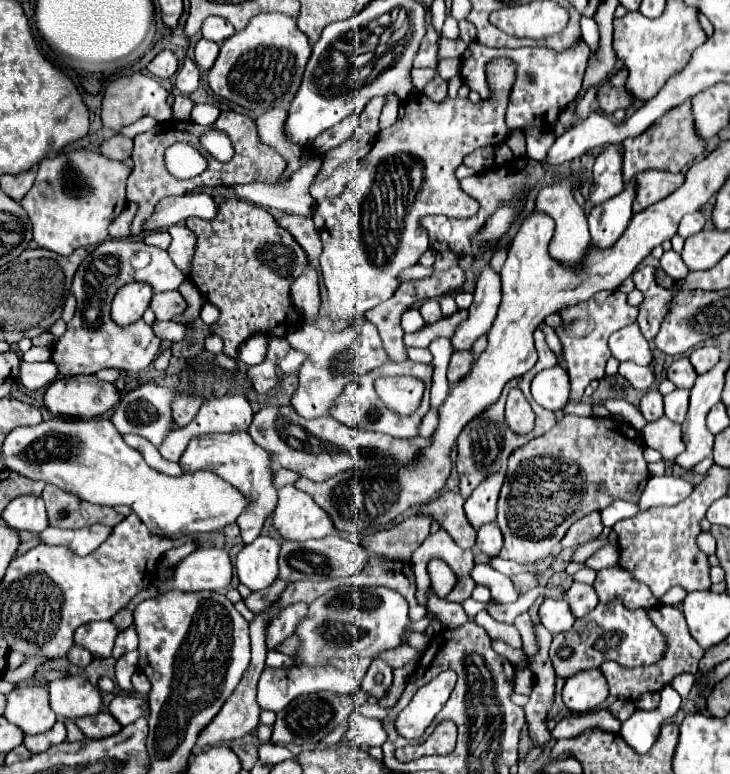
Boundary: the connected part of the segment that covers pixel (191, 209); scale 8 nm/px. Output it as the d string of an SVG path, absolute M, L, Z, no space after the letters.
M188 192L184 196L172 196L172 198L160 200L152 216L142 224L142 230L154 232L158 228L170 228L192 216L202 220L212 220L216 212L218 212L218 206L212 200L212 196L202 192Z

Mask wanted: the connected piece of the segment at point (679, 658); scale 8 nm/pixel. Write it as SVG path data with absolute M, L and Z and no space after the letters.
M656 604L654 608L648 610L650 620L656 624L656 628L660 628L664 640L666 640L666 652L664 656L652 664L652 666L640 666L640 668L624 668L616 662L604 662L600 666L600 672L606 676L608 686L610 686L610 694L614 698L622 698L626 702L636 700L636 696L642 696L644 692L660 692L666 684L672 682L674 676L688 672L688 674L698 674L698 662L704 656L704 648L690 636L684 614L674 608L674 606L666 606L666 604Z

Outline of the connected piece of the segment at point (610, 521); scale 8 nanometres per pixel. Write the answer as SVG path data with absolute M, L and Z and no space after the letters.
M616 500L614 504L610 504L608 508L604 508L602 510L602 522L604 522L604 526L608 526L608 528L612 528L618 520L622 520L622 518L630 518L630 516L636 516L638 514L638 504L628 504L628 502L624 502L624 500Z

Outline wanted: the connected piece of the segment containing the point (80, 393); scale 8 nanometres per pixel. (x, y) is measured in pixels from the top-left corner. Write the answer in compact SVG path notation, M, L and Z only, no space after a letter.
M96 376L56 378L44 394L46 408L56 416L68 418L98 418L118 400L116 386Z

